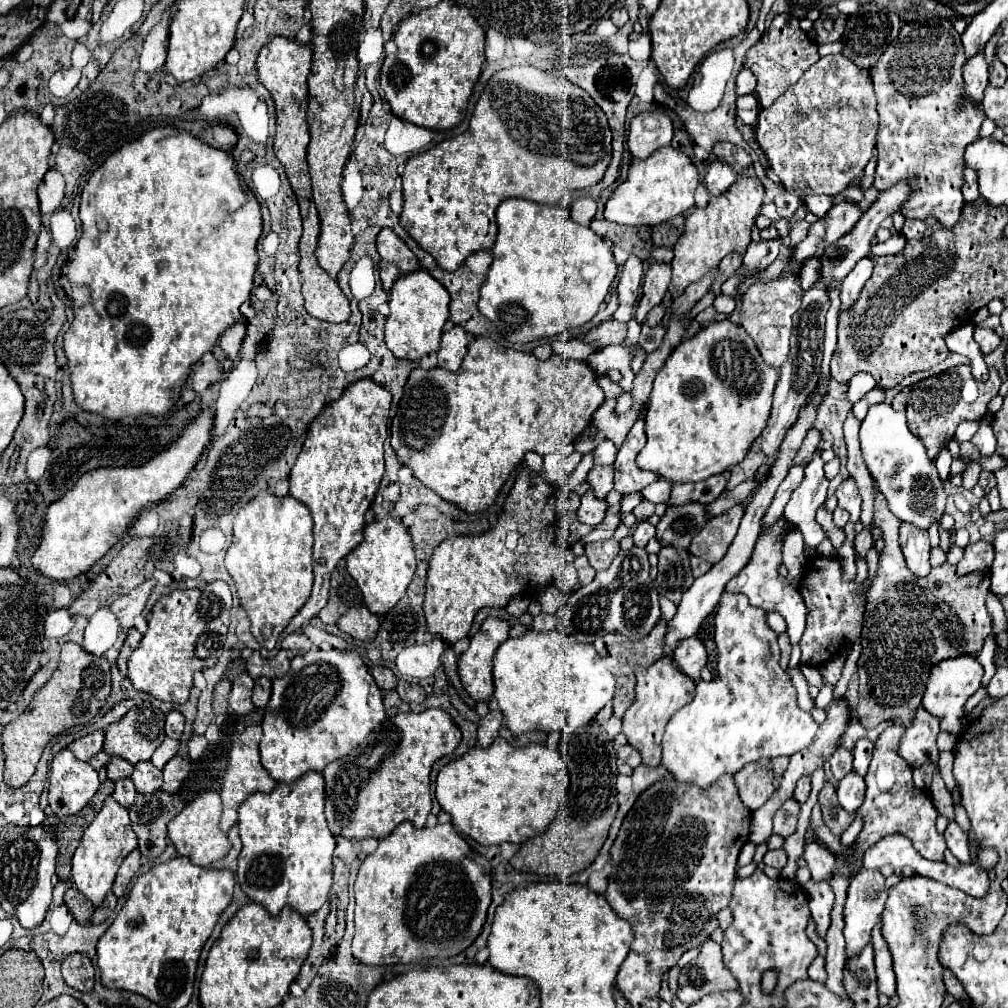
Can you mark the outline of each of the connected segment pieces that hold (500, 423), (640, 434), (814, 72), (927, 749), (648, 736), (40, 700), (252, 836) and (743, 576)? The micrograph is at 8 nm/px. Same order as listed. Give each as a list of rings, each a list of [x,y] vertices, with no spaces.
[[[473,337],[459,371],[441,367],[411,371],[399,411],[391,423],[391,447],[399,461],[409,465],[425,487],[467,513],[475,513],[493,505],[501,485],[515,465],[523,461],[527,451],[537,451],[539,455],[558,453],[565,457],[572,454],[573,439],[589,425],[593,411],[603,401],[605,395],[597,385],[597,375],[585,361],[567,359],[557,353],[541,361],[531,353],[503,349],[493,339]]]
[[[639,415],[613,463],[615,465],[615,491],[619,491],[619,493],[641,491],[643,487],[647,487],[649,483],[653,483],[657,479],[655,473],[643,471],[635,463],[637,453],[645,445],[645,429],[643,427],[645,427],[645,421],[643,421],[643,415]]]
[[[827,55],[821,57],[817,63],[813,63],[803,73],[803,77],[789,91],[785,91],[771,107],[761,109],[755,127],[755,139],[787,191],[797,193],[801,197],[803,195],[835,197],[841,191],[845,191],[857,177],[863,175],[863,169],[873,155],[877,127],[879,127],[879,113],[871,77],[865,71],[859,71],[843,55]]]
[[[923,707],[917,709],[913,725],[907,727],[901,743],[899,743],[899,755],[911,765],[911,767],[919,767],[923,763],[927,763],[929,759],[937,761],[937,745],[935,745],[935,737],[939,733],[939,719],[929,715],[929,711],[925,711]]]
[[[661,655],[647,669],[637,665],[633,667],[633,671],[637,677],[635,701],[623,715],[623,733],[627,735],[627,741],[641,753],[643,763],[649,767],[657,767],[661,763],[661,739],[665,733],[665,725],[681,707],[693,701],[695,681],[677,667],[673,655]]]
[[[65,643],[61,649],[59,667],[51,675],[51,679],[33,695],[33,701],[17,719],[13,719],[3,729],[3,753],[5,753],[5,783],[9,787],[25,785],[43,753],[43,747],[51,741],[51,737],[81,725],[89,723],[99,707],[105,703],[111,691],[111,671],[105,657],[89,655],[75,643]]]
[[[309,771],[293,783],[277,783],[271,793],[249,795],[239,807],[239,835],[243,849],[239,853],[237,881],[251,901],[265,905],[273,917],[277,917],[283,907],[293,907],[305,917],[321,909],[333,881],[335,849],[335,837],[325,819],[325,781],[321,773]]]
[[[779,517],[773,527],[767,527],[759,533],[759,539],[755,543],[753,549],[753,557],[749,559],[749,563],[741,569],[741,573],[727,585],[725,591],[733,591],[733,593],[745,593],[749,597],[749,603],[753,607],[763,607],[767,611],[779,611],[785,621],[787,621],[787,633],[791,643],[799,643],[803,631],[805,631],[805,617],[807,617],[807,607],[799,595],[799,591],[795,587],[789,585],[789,581],[785,577],[779,575],[779,567],[781,567],[781,553],[783,553],[783,541],[785,535],[789,533],[791,525],[785,517]]]

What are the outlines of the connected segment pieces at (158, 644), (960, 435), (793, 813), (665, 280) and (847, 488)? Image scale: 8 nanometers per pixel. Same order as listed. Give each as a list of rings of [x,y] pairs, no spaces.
[[[213,581],[213,583],[209,583],[209,585],[205,587],[205,591],[201,591],[201,589],[177,589],[177,591],[169,593],[169,595],[161,597],[161,599],[155,603],[153,611],[151,611],[151,619],[149,619],[149,629],[147,629],[147,633],[143,635],[143,639],[141,639],[141,643],[139,643],[139,647],[133,651],[133,655],[131,655],[131,657],[129,657],[129,661],[127,661],[129,679],[131,679],[133,687],[135,687],[135,689],[139,689],[139,691],[149,693],[151,697],[161,699],[161,701],[185,703],[185,701],[187,701],[187,697],[189,697],[191,683],[193,683],[193,673],[195,673],[195,671],[201,671],[201,669],[207,669],[207,667],[213,667],[213,665],[217,663],[219,655],[221,655],[221,649],[223,649],[225,637],[227,637],[227,627],[229,627],[229,611],[231,611],[231,591],[229,591],[229,585],[227,585],[225,581]]]
[[[973,421],[973,423],[961,423],[959,427],[957,427],[957,433],[955,433],[955,439],[959,441],[959,443],[963,443],[963,441],[969,441],[975,433],[977,433],[977,429],[981,427],[983,423],[977,423],[977,421]]]
[[[791,797],[775,813],[775,817],[773,817],[773,833],[781,835],[781,837],[789,837],[789,835],[795,833],[797,821],[799,821],[799,803]]]
[[[649,259],[649,269],[645,273],[645,279],[643,279],[643,295],[641,295],[637,309],[635,309],[635,319],[639,323],[645,319],[645,315],[655,305],[661,305],[661,301],[667,293],[669,281],[671,281],[671,265],[657,263],[655,259]]]
[[[851,477],[845,479],[837,487],[835,495],[837,495],[839,507],[845,509],[845,511],[849,511],[849,515],[851,515],[849,517],[849,525],[855,527],[855,523],[859,521],[859,515],[861,515],[861,497],[859,497],[859,491],[857,491],[857,485],[853,483],[853,479]]]

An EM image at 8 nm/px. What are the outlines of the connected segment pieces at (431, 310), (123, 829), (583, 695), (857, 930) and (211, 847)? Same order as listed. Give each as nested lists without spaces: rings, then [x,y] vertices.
[[[417,269],[401,275],[391,287],[391,313],[385,323],[385,341],[393,355],[399,359],[419,361],[423,355],[439,351],[443,325],[449,319],[449,301],[449,293],[441,283],[437,283],[437,279],[429,275],[429,271]]]
[[[107,797],[101,811],[93,819],[93,823],[85,829],[79,847],[75,849],[73,855],[73,871],[71,871],[71,881],[73,885],[95,905],[99,907],[101,901],[105,899],[107,891],[111,889],[117,869],[121,861],[137,847],[137,837],[131,829],[129,821],[129,811],[117,803],[113,797]]]
[[[557,629],[553,631],[527,631],[523,637],[507,639],[495,653],[493,659],[493,697],[505,715],[507,727],[513,735],[525,731],[563,731],[571,733],[577,727],[589,723],[615,693],[615,677],[605,667],[605,659],[595,651],[593,645],[579,643],[571,635]]]
[[[861,869],[853,879],[847,889],[847,903],[845,903],[845,955],[847,959],[857,957],[869,943],[871,943],[871,929],[877,925],[883,907],[887,901],[887,887],[885,887],[885,877],[877,869]]]
[[[205,791],[197,799],[193,799],[189,805],[185,805],[183,811],[177,813],[167,827],[169,839],[173,841],[177,853],[189,857],[191,863],[199,867],[209,867],[213,861],[225,857],[231,849],[231,841],[219,829],[219,819],[221,819],[221,797],[215,791]]]

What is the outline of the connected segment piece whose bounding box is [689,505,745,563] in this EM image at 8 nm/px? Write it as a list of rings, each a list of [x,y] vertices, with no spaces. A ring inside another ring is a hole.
[[[737,505],[709,519],[709,523],[697,535],[697,539],[693,539],[689,551],[707,563],[719,563],[737,535],[743,513],[745,513],[745,507]]]

